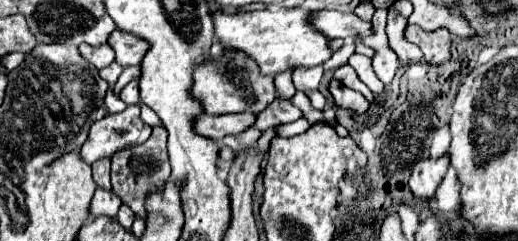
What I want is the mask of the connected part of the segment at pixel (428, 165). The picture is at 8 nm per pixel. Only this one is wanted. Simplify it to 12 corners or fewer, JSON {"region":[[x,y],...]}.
{"region":[[447,156],[413,166],[409,188],[431,200],[447,174]]}

